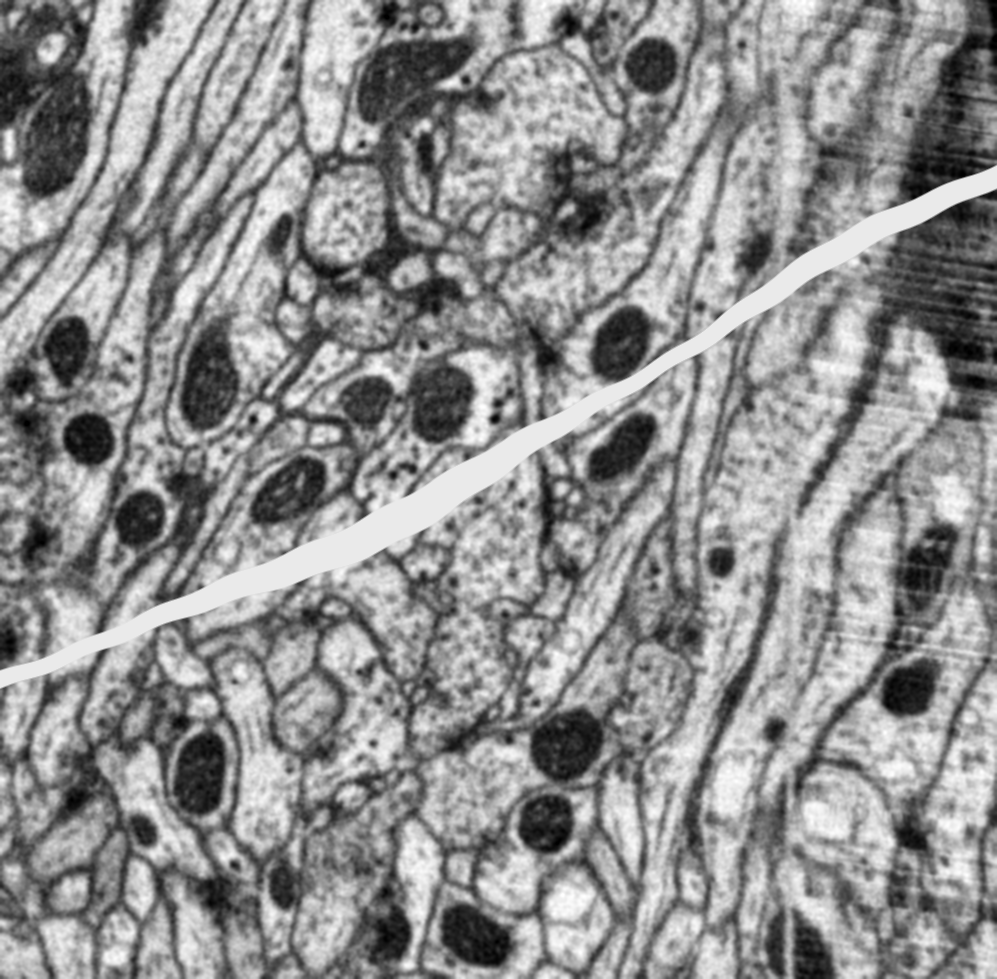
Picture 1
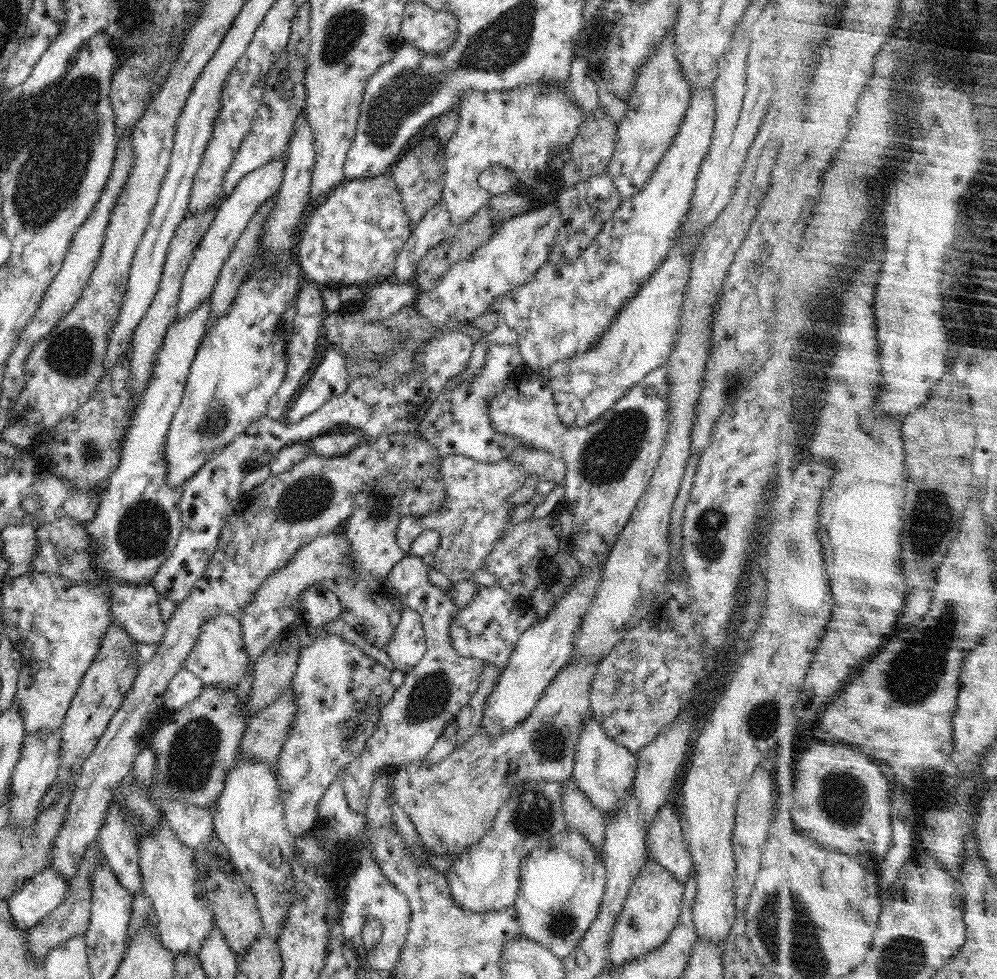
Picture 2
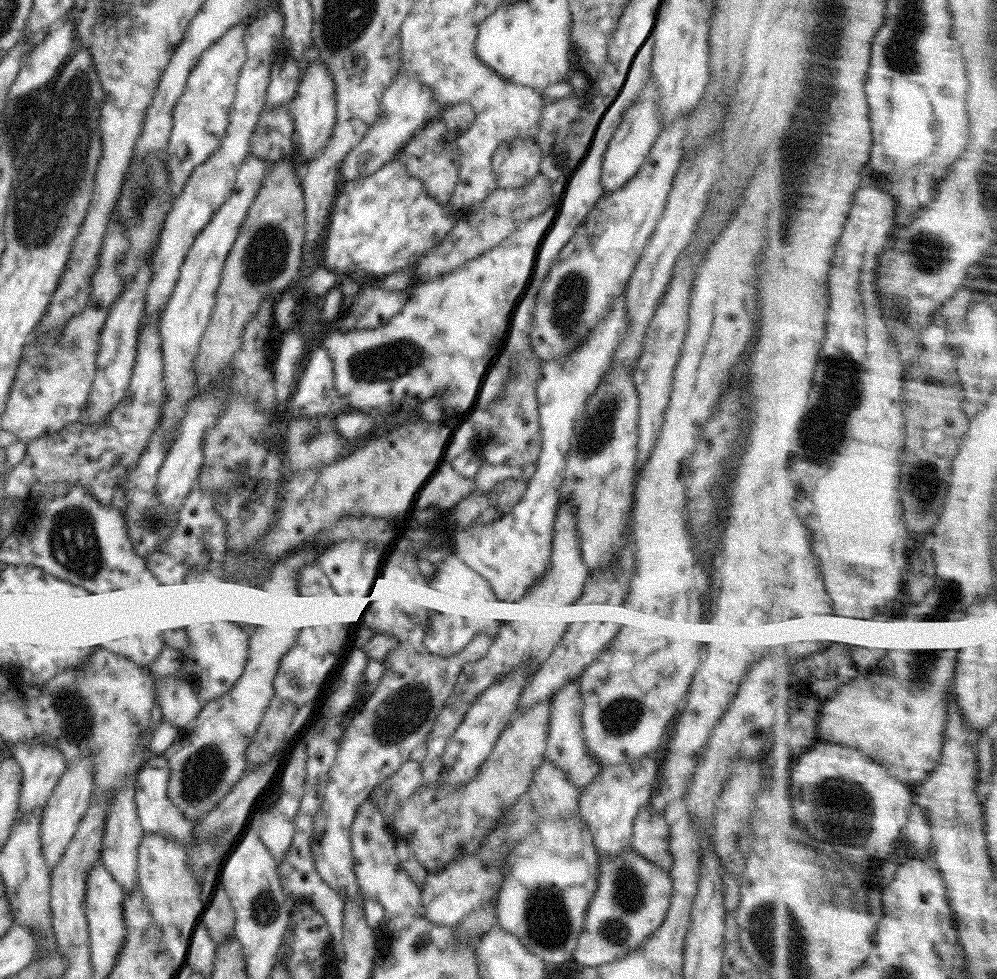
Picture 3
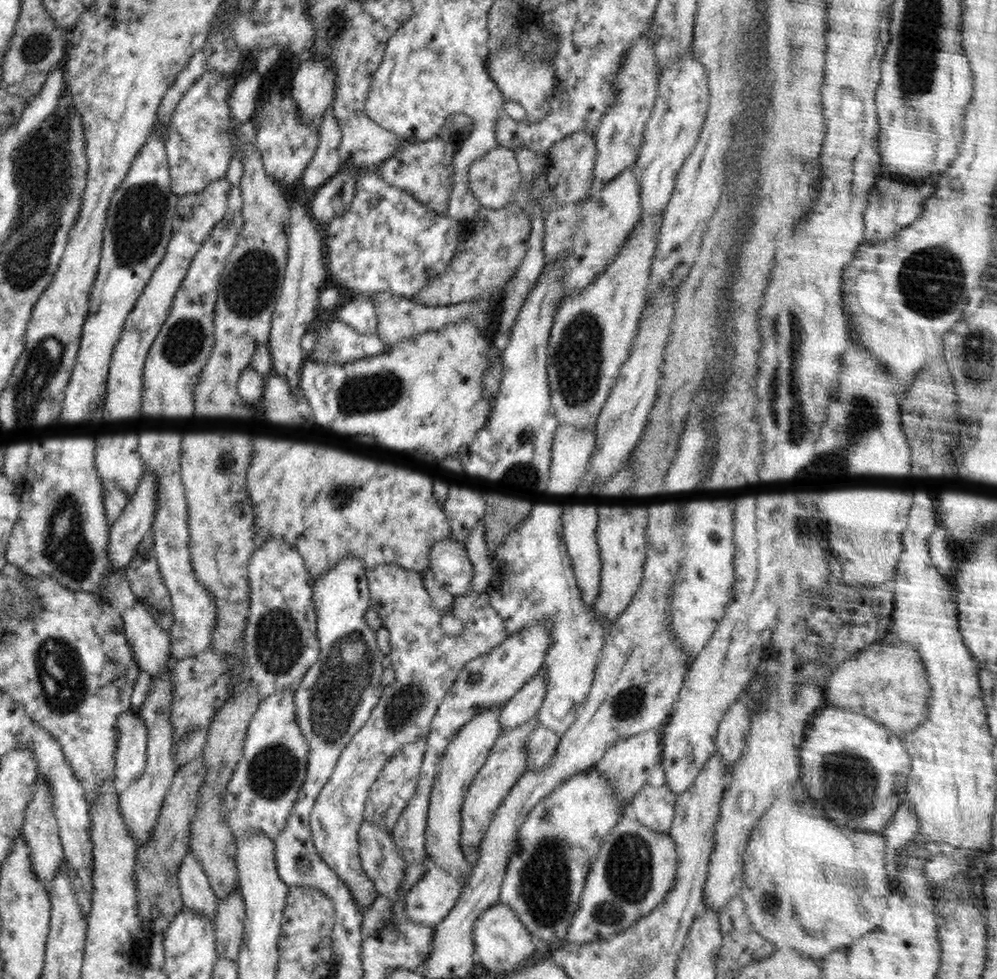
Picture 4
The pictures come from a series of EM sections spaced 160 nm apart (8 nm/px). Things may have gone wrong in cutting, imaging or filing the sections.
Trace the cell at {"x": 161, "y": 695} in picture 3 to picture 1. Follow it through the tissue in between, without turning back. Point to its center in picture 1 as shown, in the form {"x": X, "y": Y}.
{"x": 202, "y": 705}

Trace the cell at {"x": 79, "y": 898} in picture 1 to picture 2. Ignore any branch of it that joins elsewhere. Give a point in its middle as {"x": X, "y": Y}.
{"x": 36, "y": 899}

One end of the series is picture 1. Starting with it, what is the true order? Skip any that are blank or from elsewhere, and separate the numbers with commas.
1, 2, 3, 4

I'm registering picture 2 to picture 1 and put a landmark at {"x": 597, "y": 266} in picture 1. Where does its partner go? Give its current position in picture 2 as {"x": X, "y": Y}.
{"x": 600, "y": 273}

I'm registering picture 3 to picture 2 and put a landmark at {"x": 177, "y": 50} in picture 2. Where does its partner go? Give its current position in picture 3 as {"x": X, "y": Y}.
{"x": 182, "y": 32}

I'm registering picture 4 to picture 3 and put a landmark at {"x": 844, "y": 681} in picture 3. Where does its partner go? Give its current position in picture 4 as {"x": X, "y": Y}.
{"x": 849, "y": 654}

